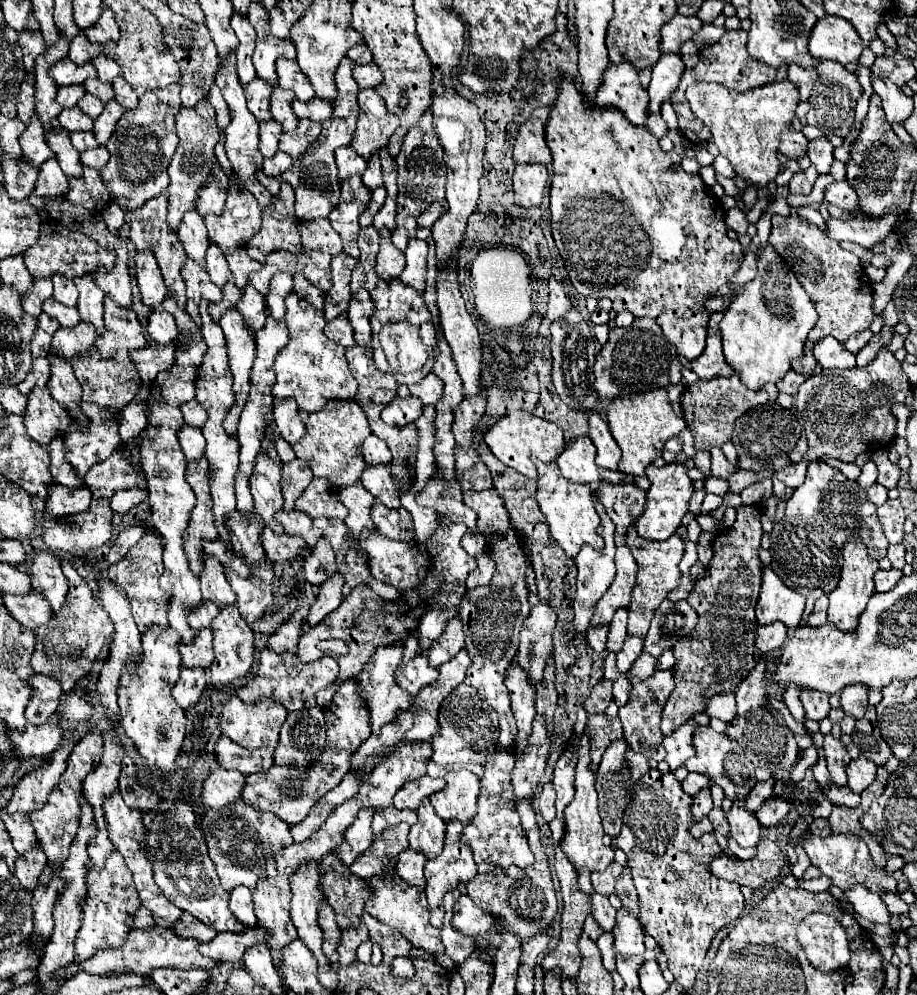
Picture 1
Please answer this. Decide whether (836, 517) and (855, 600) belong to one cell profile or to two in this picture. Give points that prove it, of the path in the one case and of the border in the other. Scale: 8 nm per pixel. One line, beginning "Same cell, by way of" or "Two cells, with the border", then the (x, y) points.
Two cells, with the border (828, 596), (838, 586), (843, 565), (843, 546), (848, 539), (853, 537), (860, 538), (866, 544), (868, 553), (876, 561), (879, 561)

